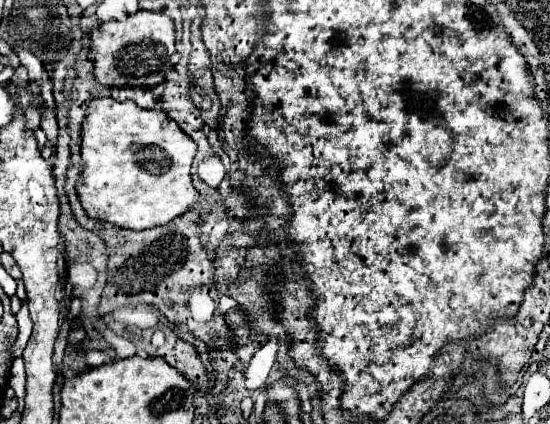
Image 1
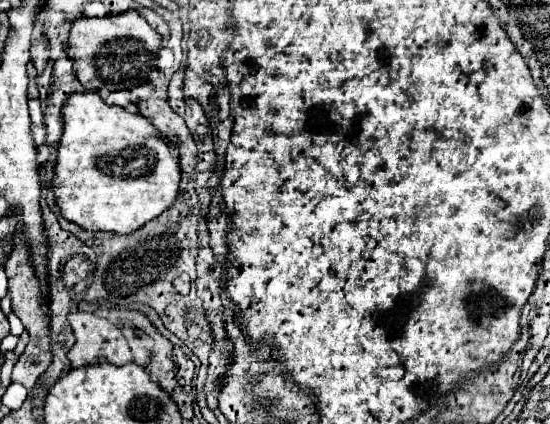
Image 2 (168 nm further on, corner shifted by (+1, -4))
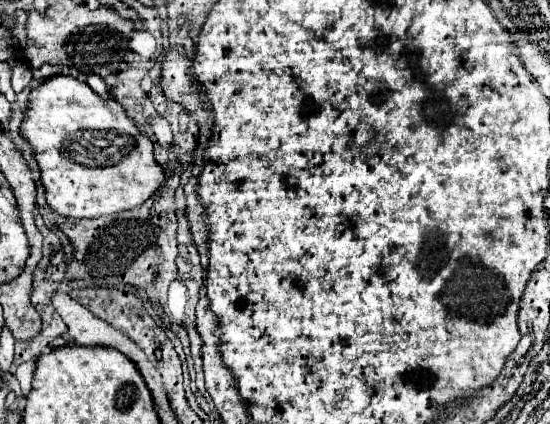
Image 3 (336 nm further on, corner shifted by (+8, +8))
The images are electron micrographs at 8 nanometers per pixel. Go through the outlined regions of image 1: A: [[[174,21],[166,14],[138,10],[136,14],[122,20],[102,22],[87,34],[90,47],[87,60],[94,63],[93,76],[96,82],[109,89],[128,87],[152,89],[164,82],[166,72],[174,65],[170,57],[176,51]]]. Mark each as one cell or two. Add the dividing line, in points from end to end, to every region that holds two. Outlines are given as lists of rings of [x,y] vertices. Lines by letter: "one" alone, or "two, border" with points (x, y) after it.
A: one

